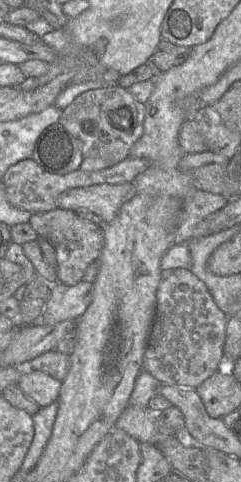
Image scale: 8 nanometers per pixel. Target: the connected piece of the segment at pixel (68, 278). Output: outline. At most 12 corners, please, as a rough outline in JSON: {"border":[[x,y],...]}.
{"border":[[56,208],[29,223],[73,286],[100,257],[104,226]]}

